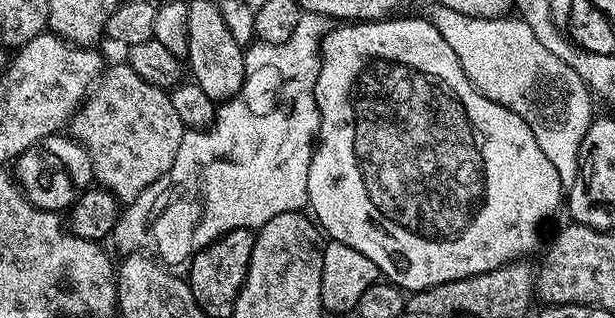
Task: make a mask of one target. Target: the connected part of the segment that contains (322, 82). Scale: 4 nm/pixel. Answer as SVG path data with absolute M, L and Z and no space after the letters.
M392 16L377 22L339 24L336 25L339 26L336 30L335 27L328 29L323 35L323 45L319 47L319 75L315 85L319 136L311 151L307 200L314 221L321 230L323 225L330 241L357 248L357 252L369 256L369 260L377 264L380 275L391 285L398 286L404 292L414 292L484 274L510 262L526 259L527 253L539 242L539 229L542 228L543 221L558 206L560 209L565 198L565 187L557 176L557 168L553 168L545 152L541 152L541 144L537 144L537 136L533 136L529 124L525 124L525 120L521 120L517 112L509 112L509 108L489 100L480 90L475 89L475 85L467 79L461 68L457 52L449 48L445 36L437 32L435 25L426 17L399 17Z

